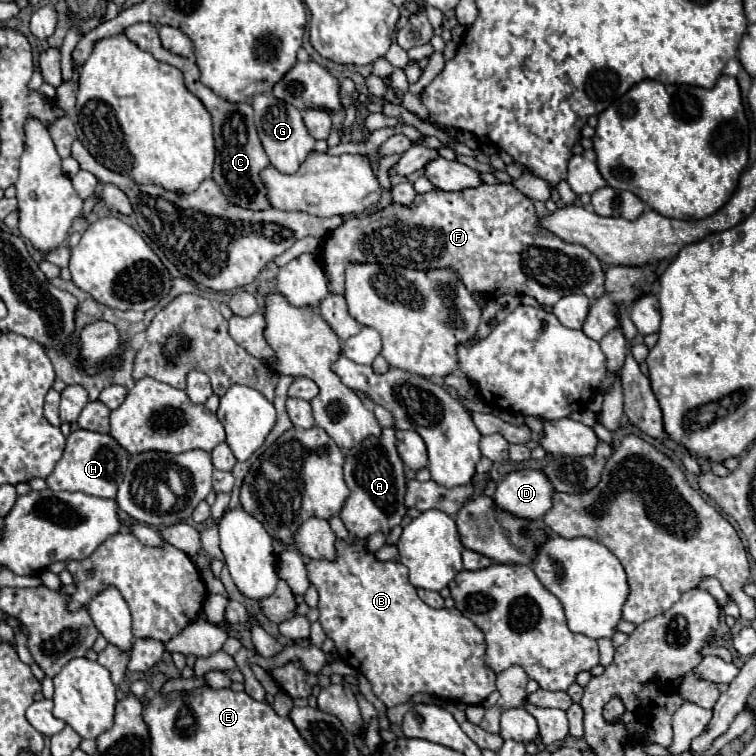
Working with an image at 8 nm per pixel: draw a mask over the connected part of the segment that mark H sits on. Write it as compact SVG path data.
M73 430L67 436L67 446L63 450L61 460L55 470L45 478L51 490L67 490L67 492L83 492L97 498L115 498L119 482L127 470L129 454L111 438L109 434L91 432L91 430Z

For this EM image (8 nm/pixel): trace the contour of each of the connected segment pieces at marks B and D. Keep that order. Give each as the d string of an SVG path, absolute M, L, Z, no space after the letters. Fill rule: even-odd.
M353 538L353 542L343 542L339 540L337 542L337 560L335 562L323 562L323 560L311 560L307 564L307 572L309 572L309 580L311 584L317 588L319 592L319 622L323 626L323 632L327 634L327 638L331 638L335 642L335 648L341 656L341 660L349 666L353 666L357 672L365 674L367 680L371 682L373 686L373 692L379 700L383 700L389 708L397 706L397 704L403 704L403 702L409 702L415 694L433 694L441 700L449 700L449 702L461 702L461 704L467 704L467 706L475 706L475 704L483 704L487 700L487 696L495 690L495 674L487 668L485 664L485 638L483 638L483 632L469 620L465 618L463 614L459 614L457 608L441 608L441 610L435 610L431 606L427 606L419 596L417 596L417 590L415 586L411 586L409 578L407 578L407 568L401 564L401 562L379 562L371 552L365 552L363 548L363 542L359 542L357 538Z
M517 470L505 476L505 480L497 486L493 498L497 506L503 506L503 510L511 514L519 514L519 518L541 520L553 506L553 494L555 494L555 488L541 470Z

